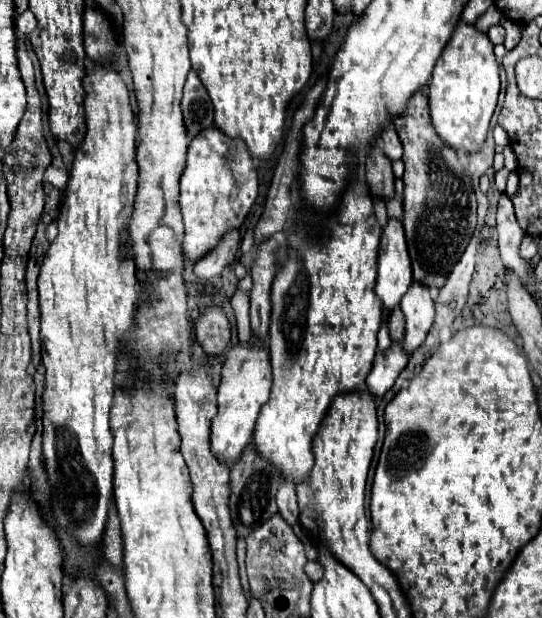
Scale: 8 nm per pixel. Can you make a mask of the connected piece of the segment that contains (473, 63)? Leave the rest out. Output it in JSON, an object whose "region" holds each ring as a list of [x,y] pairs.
{"region":[[[459,21],[453,35],[435,63],[429,79],[429,107],[435,131],[453,149],[477,151],[489,131],[489,121],[497,107],[499,95],[499,63],[493,55],[493,43],[487,33],[475,29],[465,21]]]}

